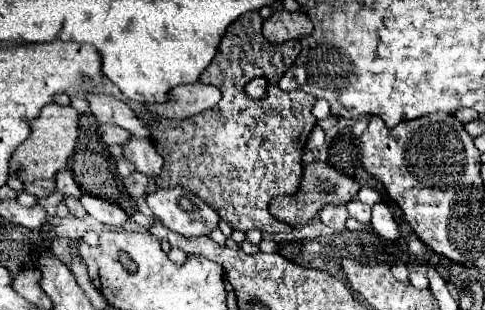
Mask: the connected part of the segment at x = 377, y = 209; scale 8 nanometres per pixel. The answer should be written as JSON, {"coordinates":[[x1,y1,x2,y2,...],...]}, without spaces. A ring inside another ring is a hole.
{"coordinates":[[375,203,375,207,373,207,373,217,371,217,371,225,373,225,373,229,375,229,379,235,383,235,383,237,387,237,387,239,393,239,393,237,399,235,397,223,395,223,395,219,393,219,393,213,391,213,389,207,383,205,383,203]]}

